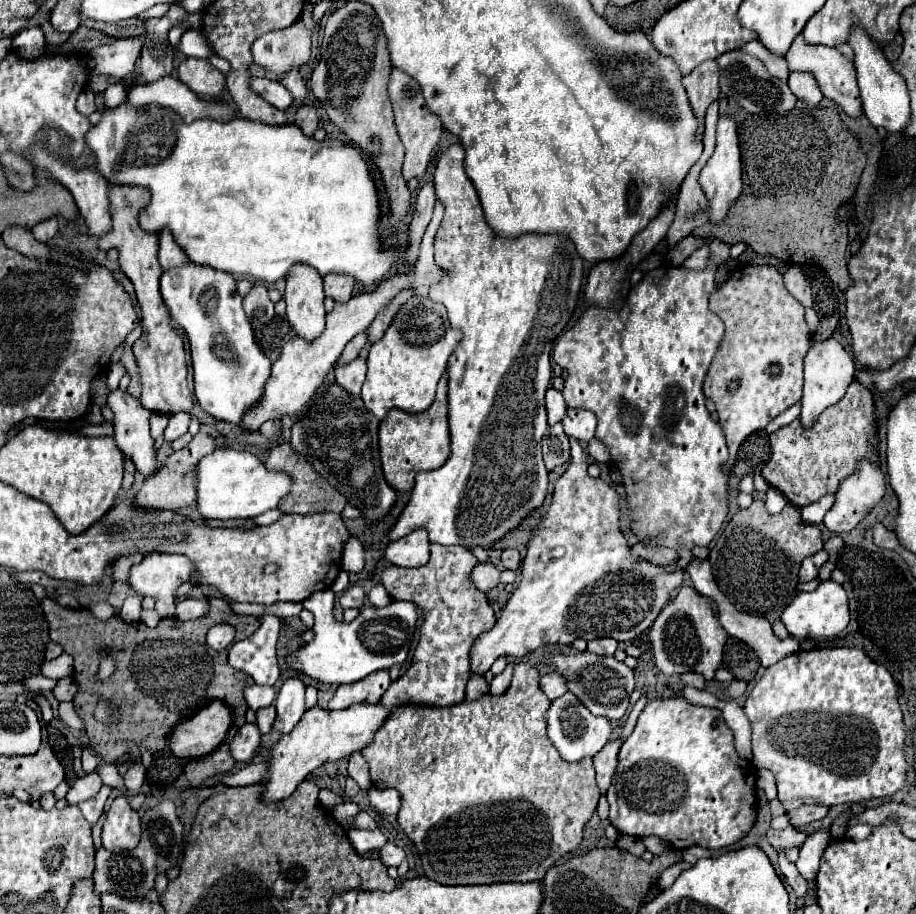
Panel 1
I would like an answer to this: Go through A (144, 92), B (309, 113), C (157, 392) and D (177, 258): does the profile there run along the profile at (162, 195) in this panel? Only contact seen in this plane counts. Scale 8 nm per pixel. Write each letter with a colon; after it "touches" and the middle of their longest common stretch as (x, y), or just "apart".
A: touches (176, 112)
B: touches (302, 130)
C: touches (142, 208)
D: touches (176, 243)

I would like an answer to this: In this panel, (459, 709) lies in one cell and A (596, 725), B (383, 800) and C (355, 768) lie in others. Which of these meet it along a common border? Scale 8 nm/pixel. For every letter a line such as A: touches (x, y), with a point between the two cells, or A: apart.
A: touches (554, 745)
B: touches (393, 788)
C: touches (367, 766)

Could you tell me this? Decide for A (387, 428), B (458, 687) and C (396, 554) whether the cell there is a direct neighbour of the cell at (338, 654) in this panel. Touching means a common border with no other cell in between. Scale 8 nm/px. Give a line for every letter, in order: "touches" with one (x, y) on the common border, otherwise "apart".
A: apart
B: touches (407, 601)
C: apart

